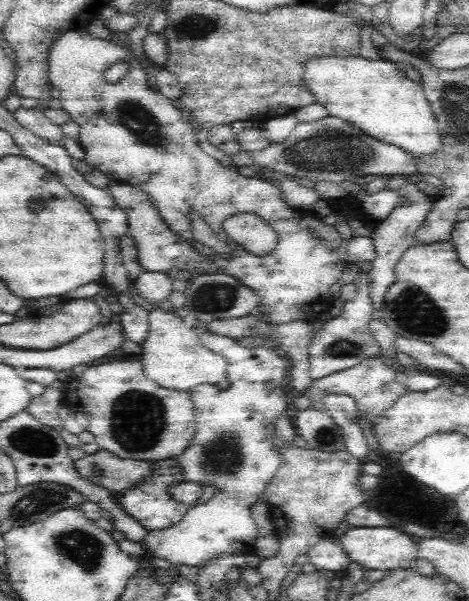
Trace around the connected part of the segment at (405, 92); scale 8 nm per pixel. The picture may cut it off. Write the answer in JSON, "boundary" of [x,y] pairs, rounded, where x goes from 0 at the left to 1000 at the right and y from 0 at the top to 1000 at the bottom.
{"boundary":[[[772,92],[753,93],[665,93],[646,111],[646,133],[667,161],[689,175],[701,191],[733,200],[776,216],[785,226],[819,238],[849,243],[878,256],[887,265],[896,260],[928,256],[940,246],[940,228],[928,191],[908,165],[902,145],[874,133],[864,118],[832,100],[780,98]]]}

